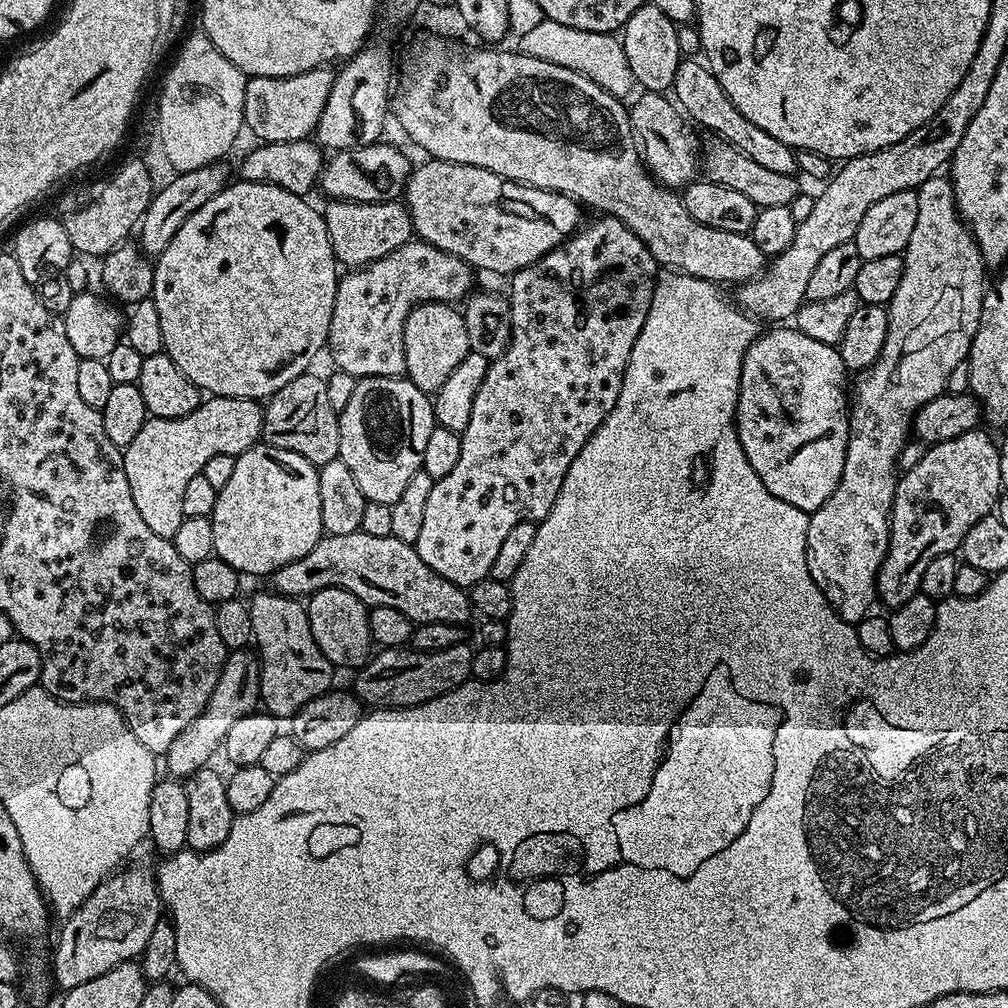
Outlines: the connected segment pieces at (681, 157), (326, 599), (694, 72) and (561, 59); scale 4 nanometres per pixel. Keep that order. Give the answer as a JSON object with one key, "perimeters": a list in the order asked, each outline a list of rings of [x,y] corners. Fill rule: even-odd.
{"perimeters":[[[[641,91],[639,95],[640,97],[630,104],[630,115],[641,157],[648,171],[665,188],[683,189],[692,183],[698,172],[698,152],[697,149],[696,152],[692,149],[692,136],[687,128],[689,125],[681,109],[667,95],[646,91]]],[[[327,588],[307,597],[306,607],[314,642],[318,642],[318,650],[326,654],[326,658],[332,665],[337,669],[356,670],[369,659],[368,647],[373,647],[374,641],[370,634],[368,608],[364,601],[341,588]]],[[[696,58],[681,59],[678,74],[674,74],[671,91],[676,92],[675,103],[686,113],[687,119],[697,120],[706,131],[712,132],[708,134],[742,150],[742,154],[746,154],[766,170],[775,170],[778,174],[787,176],[797,175],[796,152],[793,148],[778,142],[774,134],[766,134],[766,130],[758,130],[758,126],[754,126],[750,118],[740,114],[734,102],[730,102],[726,90],[722,90],[716,75],[709,70],[707,63]]],[[[544,19],[531,31],[519,36],[517,42],[518,50],[524,55],[542,58],[543,61],[582,73],[617,98],[624,98],[635,87],[633,72],[626,62],[624,45],[613,33],[576,30],[560,22]]]]}

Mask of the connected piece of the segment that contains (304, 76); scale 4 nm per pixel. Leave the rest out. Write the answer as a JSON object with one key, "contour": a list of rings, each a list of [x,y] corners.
{"contour":[[[325,66],[293,76],[254,76],[246,79],[244,128],[265,144],[309,139],[315,133],[318,118],[322,118],[322,110],[326,110],[333,75],[333,69]]]}

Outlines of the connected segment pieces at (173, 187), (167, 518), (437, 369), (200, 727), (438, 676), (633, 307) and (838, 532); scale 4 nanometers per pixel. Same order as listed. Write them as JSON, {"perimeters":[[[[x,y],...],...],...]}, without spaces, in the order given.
{"perimeters":[[[[217,162],[202,166],[198,170],[175,173],[169,184],[164,184],[161,188],[159,185],[155,189],[150,206],[144,211],[144,217],[140,219],[138,225],[139,247],[149,257],[155,258],[160,255],[162,250],[166,250],[170,238],[174,238],[174,234],[178,234],[178,226],[182,226],[182,222],[186,222],[186,218],[190,218],[190,214],[194,214],[194,210],[206,206],[206,202],[210,202],[210,198],[214,198],[214,194],[218,194],[223,188],[228,187],[230,177],[228,177],[226,165],[227,163]]],[[[209,395],[207,399],[201,402],[190,414],[186,414],[182,418],[158,418],[151,417],[142,426],[142,430],[138,430],[134,442],[130,442],[128,447],[123,449],[124,469],[126,470],[126,482],[130,482],[130,494],[134,494],[134,506],[138,506],[138,514],[142,514],[142,518],[146,522],[146,526],[150,526],[150,530],[154,530],[154,534],[158,534],[162,538],[171,540],[174,534],[178,534],[178,526],[182,526],[185,516],[182,514],[182,493],[186,491],[186,485],[190,482],[190,478],[201,475],[203,473],[206,462],[210,462],[210,458],[214,458],[214,454],[230,454],[237,457],[243,454],[248,448],[253,448],[261,439],[264,430],[264,409],[257,401],[243,400],[242,398],[230,398],[229,396]]],[[[419,304],[406,318],[404,327],[404,361],[406,378],[418,386],[418,390],[435,394],[442,382],[450,378],[454,366],[472,351],[470,338],[466,338],[463,311],[452,304]]],[[[232,650],[227,653],[224,669],[218,678],[218,686],[214,686],[214,694],[210,694],[210,702],[193,724],[177,738],[166,754],[168,760],[167,775],[172,778],[191,778],[199,768],[205,767],[215,752],[224,747],[226,734],[230,734],[230,726],[238,722],[246,714],[257,711],[260,698],[260,661],[248,650]]],[[[471,643],[446,646],[437,652],[417,652],[404,648],[385,648],[376,653],[355,673],[354,695],[365,705],[378,708],[409,708],[430,702],[471,677],[471,662],[474,653]]],[[[603,214],[595,217],[593,224],[585,223],[583,227],[568,237],[557,248],[551,248],[546,256],[538,262],[526,266],[515,273],[512,280],[512,296],[508,305],[508,313],[512,319],[512,333],[508,339],[508,348],[497,360],[489,363],[486,378],[482,378],[482,386],[478,386],[478,394],[474,394],[474,410],[470,410],[470,422],[466,430],[460,433],[462,450],[458,453],[458,462],[446,478],[435,481],[430,490],[430,498],[426,502],[426,515],[422,521],[422,531],[418,534],[418,542],[414,546],[418,558],[430,566],[442,578],[461,586],[471,586],[489,575],[501,549],[506,534],[525,518],[539,522],[550,514],[554,506],[554,498],[558,498],[558,490],[562,490],[562,478],[566,478],[566,470],[570,470],[570,462],[578,458],[578,450],[586,446],[586,442],[602,426],[606,414],[614,410],[614,402],[618,402],[618,394],[622,390],[622,378],[630,358],[630,350],[634,350],[634,342],[642,330],[642,322],[646,322],[646,314],[650,310],[650,298],[656,289],[658,265],[656,259],[646,250],[642,238],[630,230],[618,218]]],[[[937,174],[922,182],[915,193],[918,198],[918,219],[914,221],[910,242],[902,253],[902,280],[898,282],[898,290],[894,290],[894,298],[886,306],[886,342],[882,342],[882,350],[875,362],[857,379],[861,380],[857,384],[855,381],[850,396],[846,466],[842,466],[842,478],[838,486],[834,486],[834,494],[830,494],[830,498],[826,498],[826,502],[822,502],[822,506],[818,506],[818,510],[808,517],[806,566],[810,570],[810,578],[814,578],[818,590],[822,590],[832,609],[849,622],[863,620],[869,615],[871,608],[868,607],[872,600],[874,604],[877,599],[876,575],[888,549],[888,520],[892,516],[896,493],[899,452],[910,440],[910,429],[919,409],[943,395],[948,386],[950,370],[967,361],[984,305],[986,265],[976,239],[956,209],[951,179],[947,175]]]]}

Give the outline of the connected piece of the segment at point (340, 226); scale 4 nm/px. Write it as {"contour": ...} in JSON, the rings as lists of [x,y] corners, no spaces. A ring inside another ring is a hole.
{"contour":[[[399,199],[382,202],[350,202],[349,200],[327,201],[322,215],[330,234],[330,246],[336,255],[337,265],[345,269],[363,268],[364,265],[390,255],[398,246],[413,239],[412,219],[407,207]]]}

